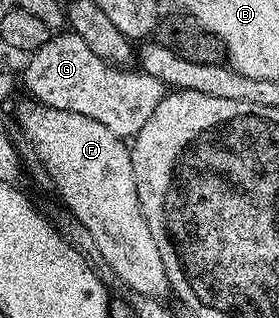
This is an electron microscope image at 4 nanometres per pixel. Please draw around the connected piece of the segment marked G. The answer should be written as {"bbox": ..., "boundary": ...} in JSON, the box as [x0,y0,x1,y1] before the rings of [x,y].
{"bbox":[21,32,165,140],"boundary":[[[73,32],[56,33],[45,45],[37,48],[30,55],[27,67],[21,70],[21,86],[32,94],[34,101],[40,106],[48,106],[50,110],[77,112],[81,116],[89,116],[89,120],[97,120],[97,124],[105,124],[109,132],[124,140],[134,139],[141,128],[145,128],[145,120],[153,116],[153,108],[161,104],[165,87],[161,80],[153,80],[153,76],[140,72],[135,68],[120,68],[106,62],[101,56],[89,52],[89,44],[81,40]]]}

